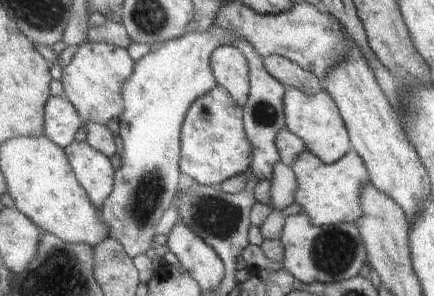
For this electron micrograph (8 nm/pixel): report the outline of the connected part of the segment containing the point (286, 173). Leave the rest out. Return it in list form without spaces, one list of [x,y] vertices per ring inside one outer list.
[[[279,161],[279,163],[275,165],[270,183],[271,203],[269,206],[273,210],[281,212],[285,207],[291,205],[295,201],[298,187],[297,177],[292,167]]]

